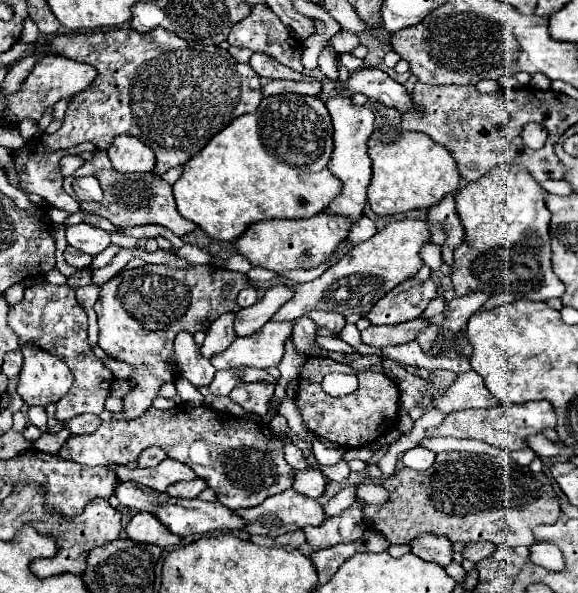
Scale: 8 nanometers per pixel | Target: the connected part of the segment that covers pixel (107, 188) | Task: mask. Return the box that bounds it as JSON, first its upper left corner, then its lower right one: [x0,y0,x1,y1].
[65,151,197,237]

